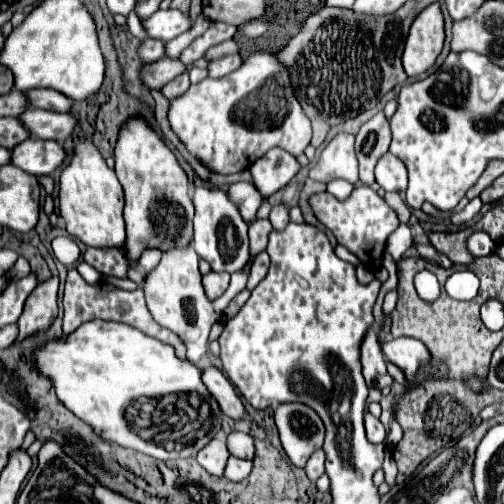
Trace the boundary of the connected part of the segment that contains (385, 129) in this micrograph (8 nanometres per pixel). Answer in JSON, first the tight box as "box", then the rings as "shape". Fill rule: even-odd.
{"box":[355,112,391,184],"shape":[[[379,112],[369,122],[365,122],[357,132],[355,152],[359,158],[359,178],[363,184],[375,182],[373,168],[377,160],[389,150],[389,144],[391,144],[389,120],[385,118],[383,112]]]}

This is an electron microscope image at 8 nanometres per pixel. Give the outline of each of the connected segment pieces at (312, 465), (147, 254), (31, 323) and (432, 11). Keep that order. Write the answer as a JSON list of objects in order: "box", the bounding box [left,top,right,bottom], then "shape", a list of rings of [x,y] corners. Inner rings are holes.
[{"box":[305,450,325,482],"shape":[[[317,450],[317,452],[309,458],[305,470],[307,470],[307,476],[309,476],[313,482],[315,482],[321,474],[325,474],[325,452],[323,452],[323,450]]]},{"box":[139,248,161,272],"shape":[[[147,248],[147,250],[141,254],[139,264],[143,266],[145,272],[149,272],[149,268],[155,268],[155,266],[159,264],[159,260],[161,260],[161,252],[159,252],[157,248]]]},{"box":[17,278,59,342],"shape":[[[51,278],[33,290],[33,296],[29,296],[29,300],[25,302],[23,314],[17,322],[19,326],[17,342],[35,334],[43,334],[51,328],[59,310],[57,288],[59,288],[59,278]]]},{"box":[403,2,445,76],"shape":[[[435,2],[419,14],[419,18],[413,22],[409,30],[403,52],[403,68],[407,76],[419,76],[427,72],[441,54],[443,44],[445,18],[441,12],[441,4]]]}]

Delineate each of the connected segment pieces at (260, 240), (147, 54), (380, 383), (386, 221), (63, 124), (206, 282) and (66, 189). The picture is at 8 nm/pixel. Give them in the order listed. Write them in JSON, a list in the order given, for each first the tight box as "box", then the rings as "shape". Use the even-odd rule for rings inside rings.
[{"box":[249,220,271,254],"shape":[[[255,220],[249,226],[249,240],[251,240],[251,254],[259,254],[267,246],[267,236],[271,232],[271,222],[265,220]]]},{"box":[139,38,165,62],"shape":[[[147,38],[139,46],[139,56],[145,62],[157,62],[159,58],[165,58],[165,42],[163,40],[155,40],[155,38]]]},{"box":[361,328,393,390],"shape":[[[371,328],[361,344],[361,364],[363,364],[363,376],[369,388],[383,390],[385,386],[392,386],[393,378],[387,374],[385,358],[381,354],[381,346],[377,344],[375,328]]]},{"box":[309,186,399,270],"shape":[[[357,186],[357,190],[353,190],[353,194],[343,202],[337,200],[333,194],[323,192],[323,194],[311,196],[309,202],[311,202],[311,208],[313,208],[317,220],[337,236],[339,244],[349,248],[349,252],[353,252],[369,270],[381,268],[385,240],[393,230],[397,230],[399,218],[393,212],[393,208],[389,208],[389,204],[385,204],[385,200],[381,196],[377,196],[375,190]]]},{"box":[21,108,77,142],"shape":[[[37,108],[25,112],[25,116],[21,116],[21,122],[25,124],[25,128],[29,128],[31,136],[57,142],[65,142],[77,126],[77,118],[73,114],[59,114]]]},{"box":[203,272,229,300],"shape":[[[209,272],[207,276],[203,276],[203,286],[205,286],[205,292],[211,300],[219,298],[227,286],[229,286],[229,272]]]},{"box":[59,140,125,248],"shape":[[[79,140],[71,164],[63,170],[59,180],[59,214],[65,220],[67,232],[89,248],[125,248],[125,220],[123,220],[123,188],[99,150],[89,140]]]}]

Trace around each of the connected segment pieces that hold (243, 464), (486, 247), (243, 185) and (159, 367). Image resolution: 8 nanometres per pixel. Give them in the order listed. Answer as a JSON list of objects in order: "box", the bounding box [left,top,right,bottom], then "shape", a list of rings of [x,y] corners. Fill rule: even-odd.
[{"box":[223,456,253,482],"shape":[[[231,456],[229,462],[227,462],[227,468],[225,468],[225,474],[223,476],[229,478],[231,482],[241,482],[241,480],[245,480],[251,474],[251,468],[253,468],[253,462],[251,460]]]},{"box":[467,232,495,258],"shape":[[[475,232],[469,240],[467,240],[467,246],[469,246],[469,252],[479,258],[479,256],[487,256],[495,250],[495,242],[493,238],[487,234],[487,232]]]},{"box":[229,182,263,222],"shape":[[[237,182],[229,186],[229,196],[231,200],[237,204],[241,216],[245,222],[253,222],[257,216],[259,206],[263,204],[263,196],[261,192],[257,192],[253,182]]]},{"box":[35,320,221,460],"shape":[[[91,320],[91,322],[85,322],[81,328],[77,328],[77,332],[57,340],[57,342],[47,342],[41,350],[37,350],[35,354],[35,360],[37,360],[37,370],[41,370],[41,374],[45,374],[47,378],[53,380],[55,384],[55,390],[57,390],[57,396],[61,398],[61,402],[75,414],[79,416],[83,422],[87,422],[103,440],[109,440],[109,442],[115,442],[119,446],[125,446],[125,448],[133,448],[133,450],[139,450],[151,458],[157,458],[157,460],[175,460],[175,458],[189,458],[189,456],[195,456],[203,446],[207,446],[211,442],[211,438],[221,430],[221,420],[219,416],[221,414],[221,408],[217,404],[217,400],[211,396],[211,392],[207,390],[207,386],[203,384],[201,380],[201,368],[195,366],[193,362],[189,360],[181,360],[177,358],[175,354],[175,348],[171,344],[163,344],[161,340],[155,340],[147,334],[143,334],[141,330],[129,326],[129,324],[121,324],[121,322],[109,322],[109,320]],[[203,426],[207,426],[207,432],[199,432]]]}]

